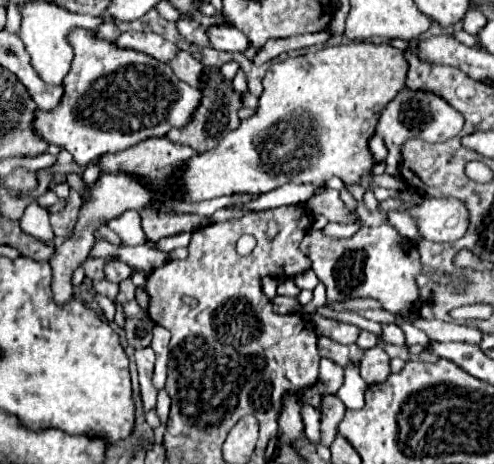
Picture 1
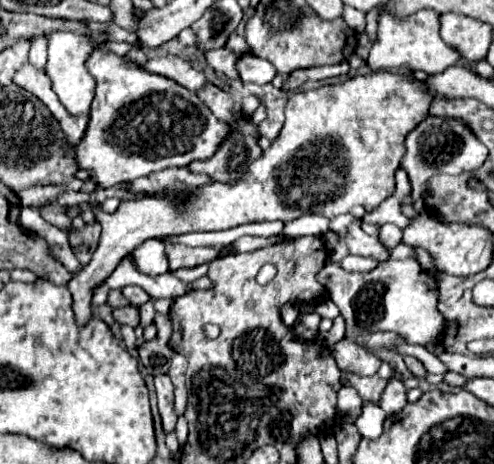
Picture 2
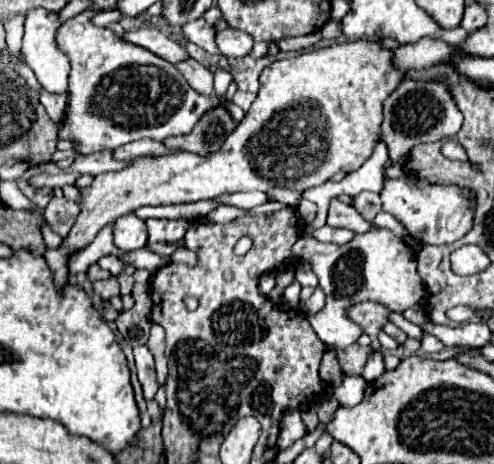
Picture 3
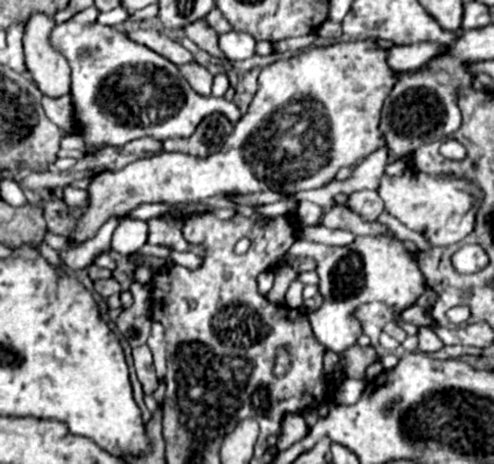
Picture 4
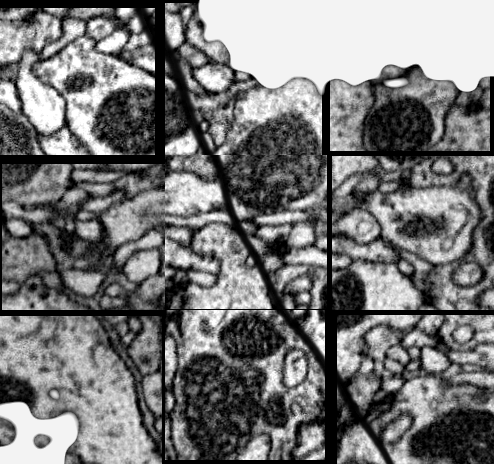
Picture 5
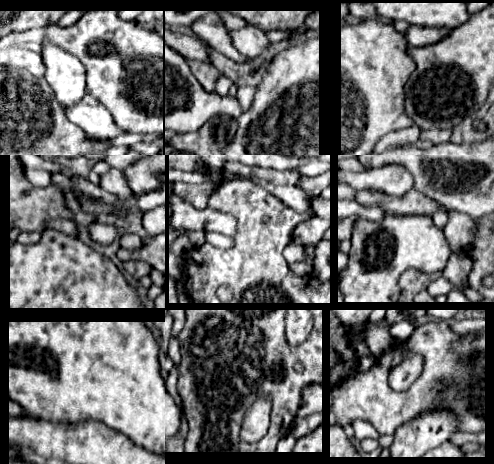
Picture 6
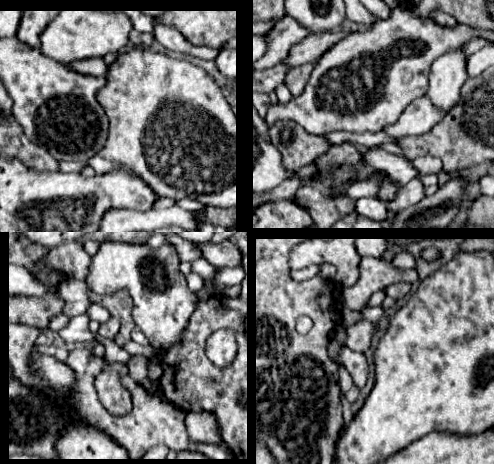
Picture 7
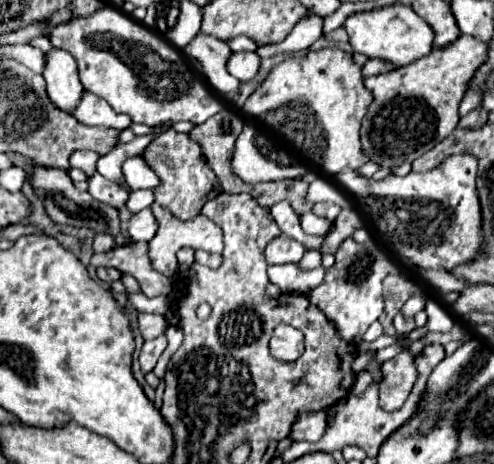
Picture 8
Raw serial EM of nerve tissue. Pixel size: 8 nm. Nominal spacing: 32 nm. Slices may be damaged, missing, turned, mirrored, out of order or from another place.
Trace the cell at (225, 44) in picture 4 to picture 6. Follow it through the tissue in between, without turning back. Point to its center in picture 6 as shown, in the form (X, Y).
(253, 42)

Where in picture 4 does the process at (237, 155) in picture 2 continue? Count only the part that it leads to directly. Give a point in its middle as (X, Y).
(213, 134)

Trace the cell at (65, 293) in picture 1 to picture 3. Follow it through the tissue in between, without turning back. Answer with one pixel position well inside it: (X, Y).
(316, 114)

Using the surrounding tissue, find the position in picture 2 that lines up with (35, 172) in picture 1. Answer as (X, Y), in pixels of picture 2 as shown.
(58, 198)

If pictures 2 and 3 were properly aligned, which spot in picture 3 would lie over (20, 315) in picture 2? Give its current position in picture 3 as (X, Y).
(0, 290)

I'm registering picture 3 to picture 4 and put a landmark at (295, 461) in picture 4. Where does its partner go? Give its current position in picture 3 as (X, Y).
(295, 461)

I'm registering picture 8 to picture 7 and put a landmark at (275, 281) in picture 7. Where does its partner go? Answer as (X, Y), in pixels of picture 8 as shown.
(234, 266)

